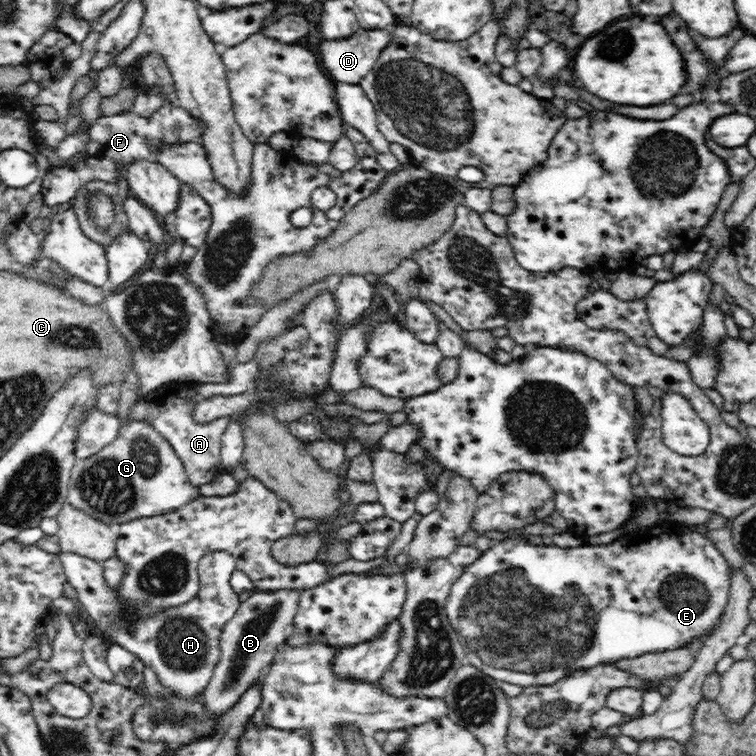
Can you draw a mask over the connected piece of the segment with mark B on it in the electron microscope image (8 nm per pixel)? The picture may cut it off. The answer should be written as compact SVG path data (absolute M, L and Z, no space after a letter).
M301 589L257 591L241 602L234 616L226 622L220 640L222 655L215 667L209 686L204 690L202 702L207 714L221 715L232 708L238 698L248 690L262 672L274 662L275 655L285 638L297 613Z

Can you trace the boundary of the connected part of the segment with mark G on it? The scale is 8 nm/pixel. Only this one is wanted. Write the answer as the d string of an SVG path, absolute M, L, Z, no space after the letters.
M139 420L126 421L122 422L118 436L108 446L92 457L77 460L71 470L67 503L116 528L136 518L175 511L196 500L200 496L199 487L194 486L189 479L175 450L155 431L154 426Z

